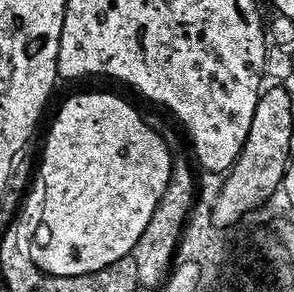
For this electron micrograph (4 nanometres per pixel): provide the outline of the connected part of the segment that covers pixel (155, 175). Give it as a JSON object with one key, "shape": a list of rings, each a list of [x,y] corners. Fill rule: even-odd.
{"shape":[[[76,94],[68,98],[60,106],[52,127],[48,130],[48,139],[44,142],[44,159],[40,162],[38,179],[46,184],[45,207],[42,211],[41,227],[43,233],[39,235],[38,241],[31,247],[32,259],[38,268],[42,268],[47,274],[58,276],[74,276],[75,274],[93,274],[106,264],[110,264],[119,258],[127,258],[136,246],[138,236],[142,236],[142,228],[146,228],[158,200],[168,183],[168,177],[172,171],[172,156],[168,152],[168,145],[159,133],[155,134],[150,127],[144,123],[144,118],[124,98],[116,94]]]}

